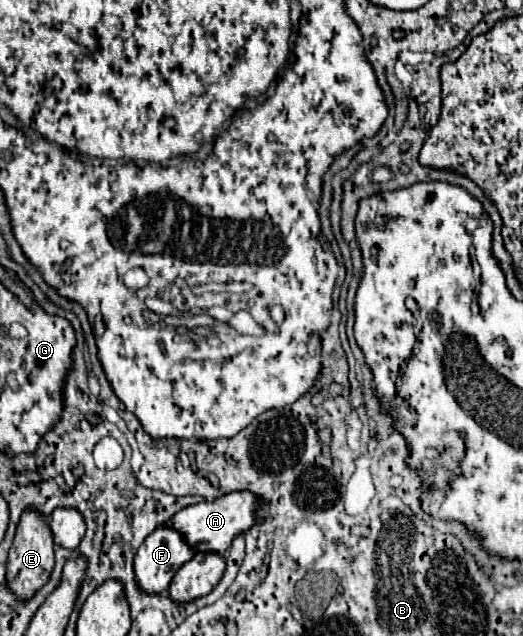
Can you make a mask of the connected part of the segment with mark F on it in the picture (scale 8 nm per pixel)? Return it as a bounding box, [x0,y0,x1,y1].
[134,525,196,593]

